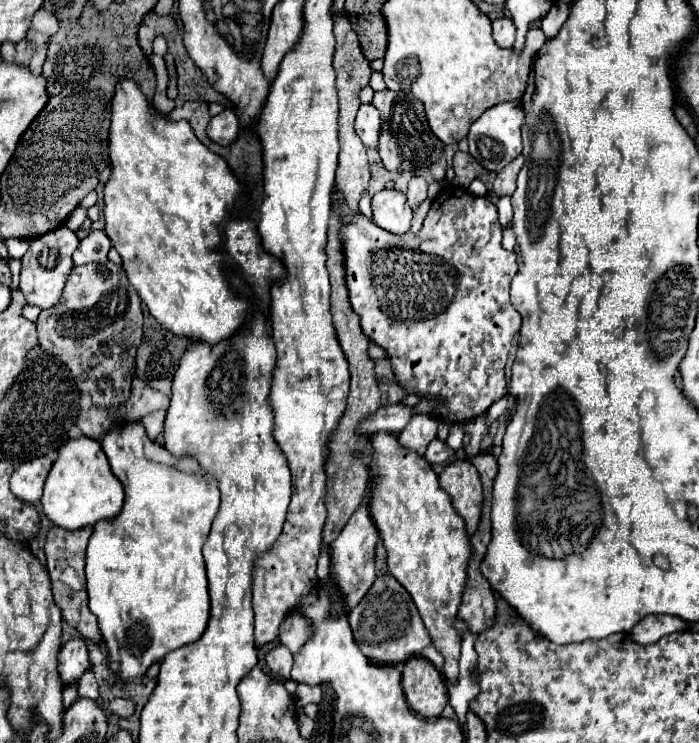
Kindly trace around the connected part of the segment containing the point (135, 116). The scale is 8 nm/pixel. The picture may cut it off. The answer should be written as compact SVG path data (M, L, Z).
M130 79L118 81L114 89L108 157L112 175L104 185L104 231L120 253L130 283L166 331L180 337L200 339L208 345L216 345L234 335L246 321L250 305L230 289L230 267L250 283L252 291L258 295L260 311L268 307L268 289L272 279L284 273L284 265L262 249L252 219L246 217L244 221L244 217L238 217L236 213L230 217L236 199L242 195L242 187L230 173L228 163L198 141L188 121L172 121L168 115L152 111L148 97Z

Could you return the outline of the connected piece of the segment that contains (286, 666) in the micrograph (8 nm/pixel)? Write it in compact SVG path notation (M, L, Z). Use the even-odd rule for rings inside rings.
M276 645L264 655L268 669L278 677L278 679L290 679L290 669L292 669L292 653L284 645Z

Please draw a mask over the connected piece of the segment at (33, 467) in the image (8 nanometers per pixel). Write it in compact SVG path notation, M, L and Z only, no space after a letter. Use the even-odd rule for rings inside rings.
M40 457L22 463L10 477L10 491L26 503L36 503L42 497L42 487L46 481L46 475L52 467L50 457Z

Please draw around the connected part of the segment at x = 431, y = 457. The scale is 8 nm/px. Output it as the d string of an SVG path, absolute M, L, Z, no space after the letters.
M438 439L430 441L430 445L428 445L426 453L424 453L426 461L432 463L432 465L436 465L436 463L444 463L444 461L448 461L452 455L454 455L454 451L452 451L446 443L442 443L442 441L438 441Z

